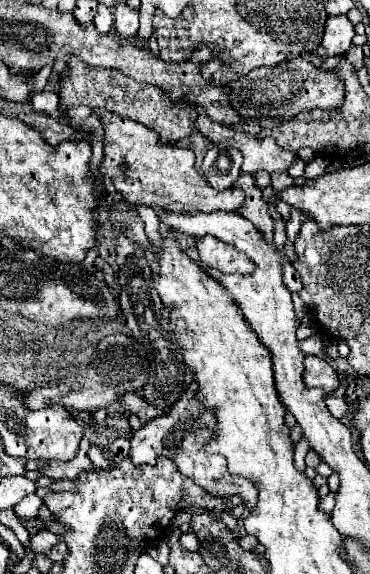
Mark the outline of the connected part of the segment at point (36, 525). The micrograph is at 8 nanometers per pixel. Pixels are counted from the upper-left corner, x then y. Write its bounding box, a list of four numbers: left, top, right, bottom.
[18,517,46,537]

